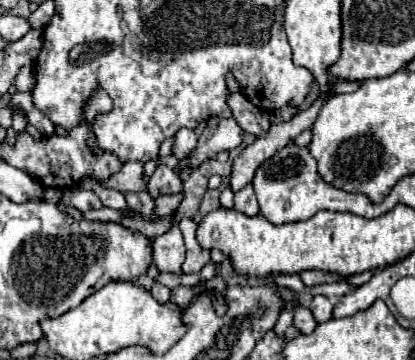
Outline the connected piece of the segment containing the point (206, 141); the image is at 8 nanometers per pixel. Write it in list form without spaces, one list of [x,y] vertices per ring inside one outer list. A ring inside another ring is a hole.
[[[210,118],[206,124],[206,130],[202,132],[202,136],[198,138],[198,148],[196,152],[182,160],[182,164],[192,164],[194,168],[198,168],[200,164],[204,164],[206,160],[214,158],[220,150],[234,150],[238,146],[242,146],[244,142],[244,130],[240,128],[240,124],[236,124],[234,118]]]

